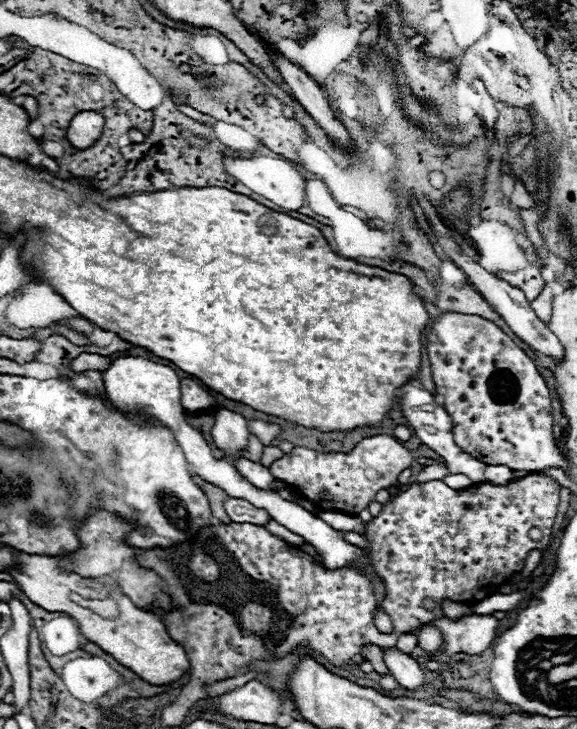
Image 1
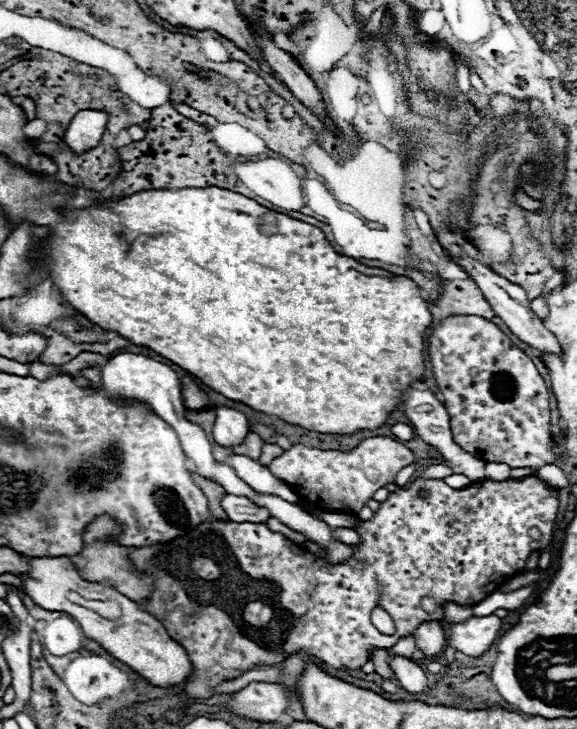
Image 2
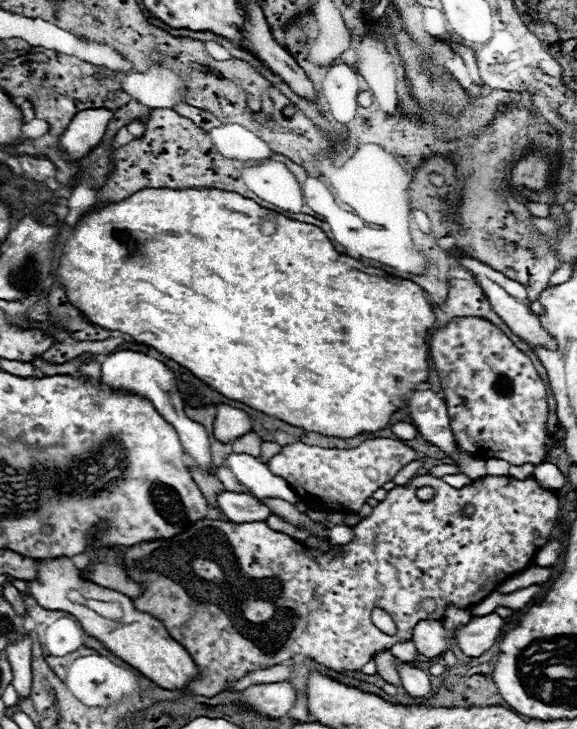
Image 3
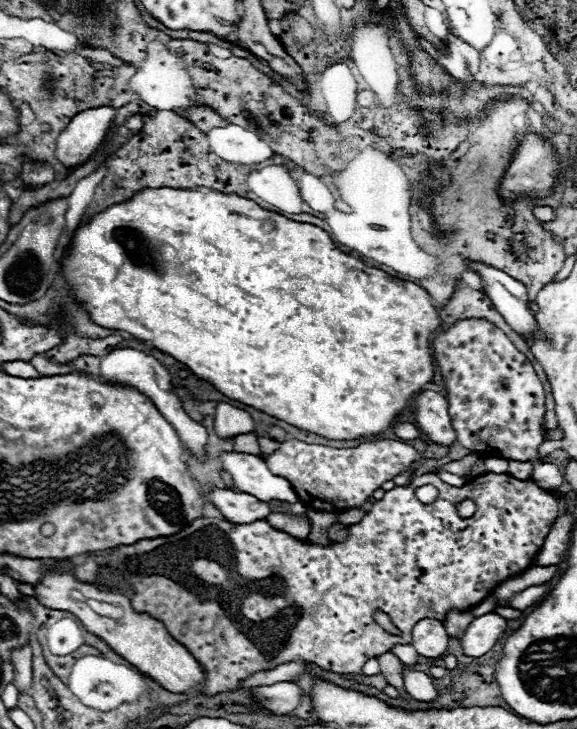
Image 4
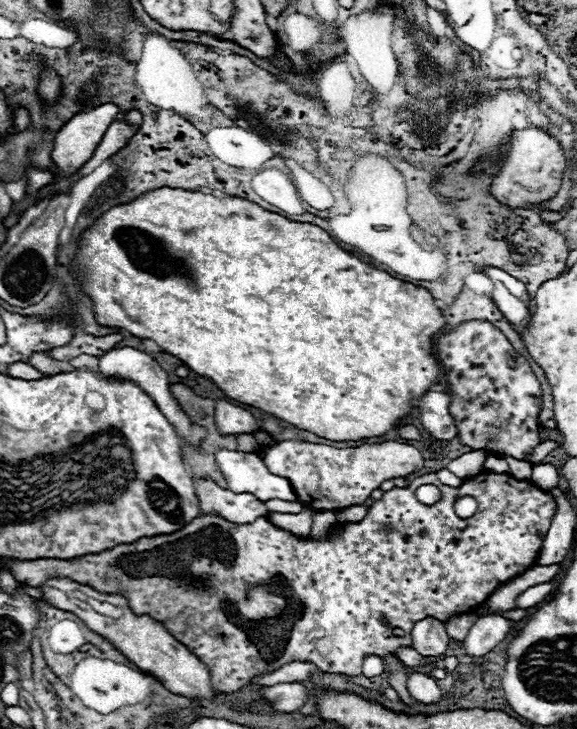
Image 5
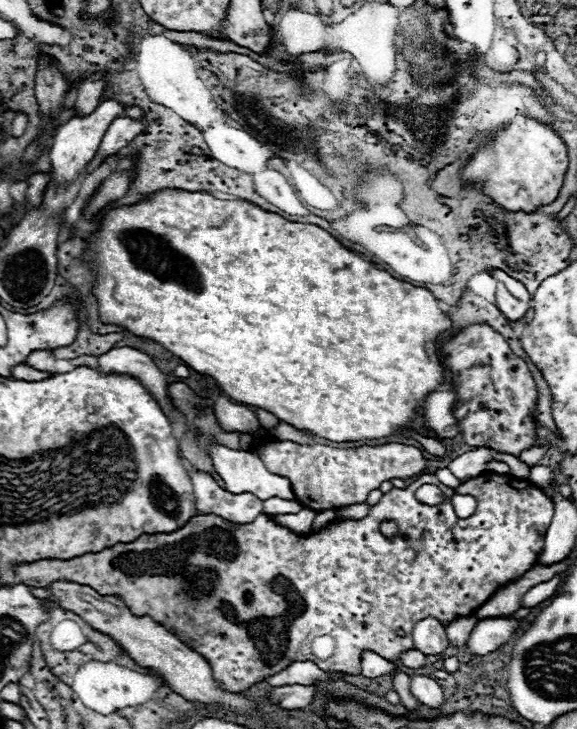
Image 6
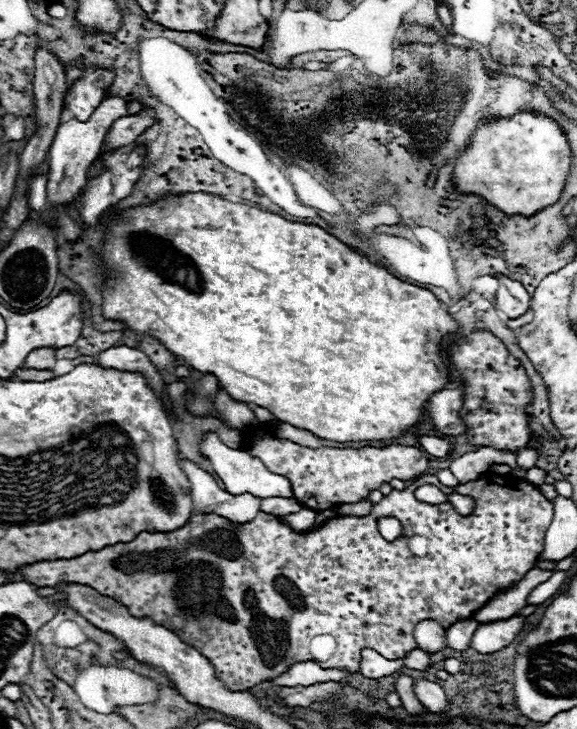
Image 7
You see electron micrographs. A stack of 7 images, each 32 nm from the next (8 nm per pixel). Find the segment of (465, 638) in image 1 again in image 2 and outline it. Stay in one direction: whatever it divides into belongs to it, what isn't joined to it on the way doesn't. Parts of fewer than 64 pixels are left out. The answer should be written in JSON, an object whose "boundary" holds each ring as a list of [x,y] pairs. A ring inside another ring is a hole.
{"boundary":[[[470,616],[464,622],[448,624],[446,620],[440,620],[442,630],[446,632],[446,658],[448,662],[454,662],[454,652],[464,652],[466,656],[480,656],[486,652],[492,642],[498,636],[500,630],[500,618],[490,616]]]}

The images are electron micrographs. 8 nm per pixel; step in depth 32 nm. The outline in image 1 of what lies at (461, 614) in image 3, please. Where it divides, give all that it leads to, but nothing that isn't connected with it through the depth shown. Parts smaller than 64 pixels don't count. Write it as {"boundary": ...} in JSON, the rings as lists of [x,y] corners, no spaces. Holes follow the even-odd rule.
{"boundary":[[[442,600],[442,602],[440,602],[440,608],[442,608],[442,612],[444,612],[448,618],[462,618],[462,616],[466,616],[466,614],[472,612],[472,606],[470,606],[470,604],[452,602],[452,600]]]}

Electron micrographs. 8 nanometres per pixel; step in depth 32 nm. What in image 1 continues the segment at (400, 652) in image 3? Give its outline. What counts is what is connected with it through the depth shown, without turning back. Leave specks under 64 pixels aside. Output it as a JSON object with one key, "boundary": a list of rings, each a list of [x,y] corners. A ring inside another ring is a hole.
{"boundary":[[[400,634],[398,636],[398,642],[396,642],[396,648],[398,650],[404,650],[406,654],[412,654],[418,646],[418,638],[414,634]]]}

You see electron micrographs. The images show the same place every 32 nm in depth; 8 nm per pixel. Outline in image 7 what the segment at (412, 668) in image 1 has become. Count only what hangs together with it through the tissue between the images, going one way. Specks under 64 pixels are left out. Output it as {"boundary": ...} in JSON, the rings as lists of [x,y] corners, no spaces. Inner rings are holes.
{"boundary":[[[426,678],[414,680],[414,694],[432,712],[442,712],[448,706],[448,698],[444,690],[432,680],[426,680]]]}

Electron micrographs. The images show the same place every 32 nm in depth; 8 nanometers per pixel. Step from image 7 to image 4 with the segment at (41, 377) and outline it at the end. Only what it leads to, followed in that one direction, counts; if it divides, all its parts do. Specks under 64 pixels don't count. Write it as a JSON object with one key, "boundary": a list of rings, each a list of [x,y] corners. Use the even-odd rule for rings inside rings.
{"boundary":[[[4,362],[2,364],[6,374],[12,374],[12,376],[18,376],[18,378],[38,378],[40,374],[34,370],[34,366],[30,362]]]}

